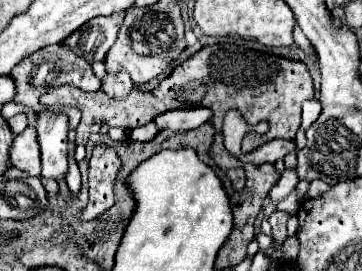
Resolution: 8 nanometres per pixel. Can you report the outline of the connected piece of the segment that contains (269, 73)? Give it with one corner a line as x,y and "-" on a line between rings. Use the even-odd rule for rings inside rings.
218,43
212,47
202,47
198,53
194,53
190,59
180,63
166,79
158,83
152,91
140,91
134,87
126,99
116,101
108,97
102,89
96,93
80,91
72,85
60,85
50,91
46,91
40,97
42,105
56,107
56,105
74,105
82,111
82,121
76,127
76,145
86,145
90,135
90,125
96,121
106,119
108,127
120,127
120,129
134,129
140,125
150,123
156,115
162,115
172,109
190,109
190,107
210,107
214,111
212,125
216,129
216,139
210,147
210,157
216,161
216,165
226,173
232,187
236,191
244,189
246,177
242,175
242,163
238,157
230,155
224,149
223,137
220,132
224,113
228,109
238,109
248,125
256,125
258,121
268,121
270,131
266,135
246,133
242,141
242,153
250,153
256,147
282,137
282,139
294,139
298,125
300,125
300,111
302,103
306,99
314,99
314,87
312,77
304,63
290,61
278,55
252,51
246,47
238,47
234,43

